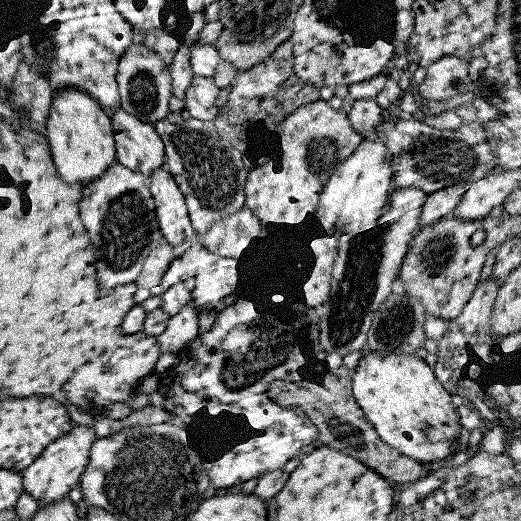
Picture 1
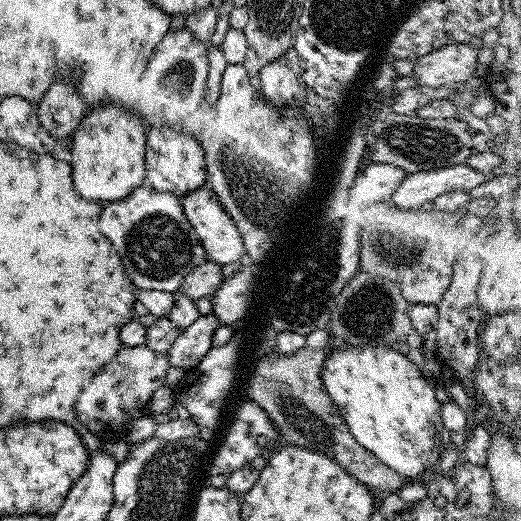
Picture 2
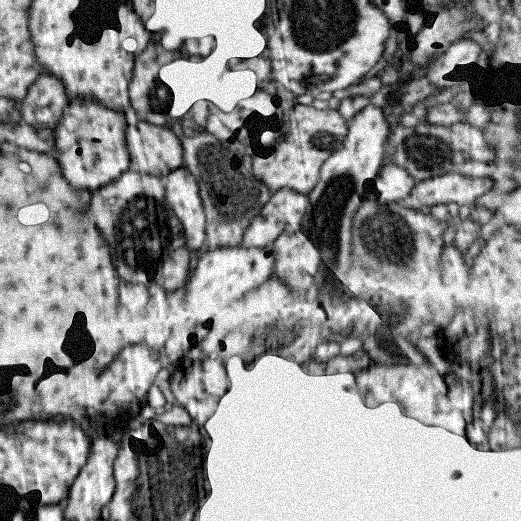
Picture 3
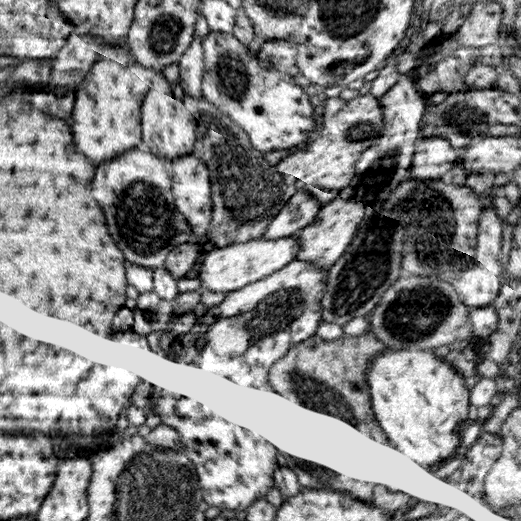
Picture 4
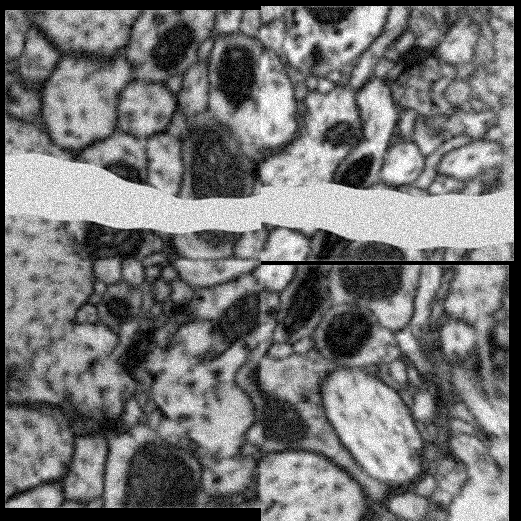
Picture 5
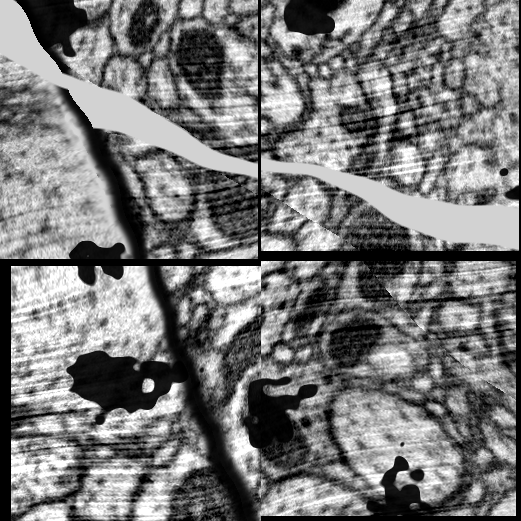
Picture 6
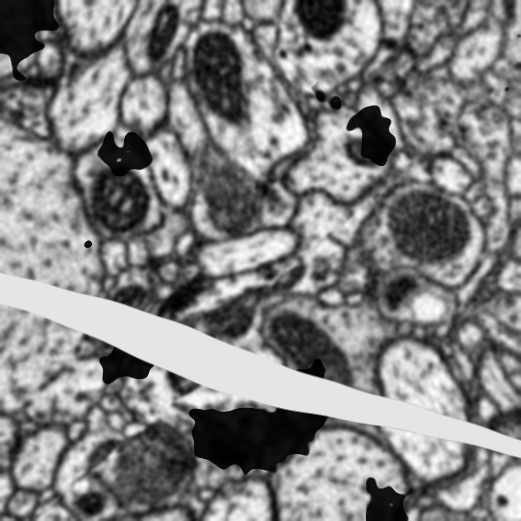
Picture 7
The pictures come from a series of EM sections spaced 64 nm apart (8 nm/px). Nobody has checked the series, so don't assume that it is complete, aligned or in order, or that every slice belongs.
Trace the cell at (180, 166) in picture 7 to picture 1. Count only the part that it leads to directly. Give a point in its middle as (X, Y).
(170, 205)

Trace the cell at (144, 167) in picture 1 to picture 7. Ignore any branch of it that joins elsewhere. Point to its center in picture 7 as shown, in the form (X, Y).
(143, 103)

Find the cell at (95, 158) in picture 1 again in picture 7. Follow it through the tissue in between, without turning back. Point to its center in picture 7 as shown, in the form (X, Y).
(85, 100)

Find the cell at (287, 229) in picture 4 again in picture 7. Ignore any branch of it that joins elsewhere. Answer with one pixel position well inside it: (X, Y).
(278, 207)

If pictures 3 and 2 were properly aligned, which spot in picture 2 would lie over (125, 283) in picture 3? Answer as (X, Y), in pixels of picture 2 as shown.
(142, 285)

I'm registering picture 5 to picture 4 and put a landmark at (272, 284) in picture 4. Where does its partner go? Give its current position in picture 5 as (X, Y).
(241, 288)

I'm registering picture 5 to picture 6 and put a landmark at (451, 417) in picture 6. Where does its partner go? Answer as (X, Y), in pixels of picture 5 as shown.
(416, 407)

